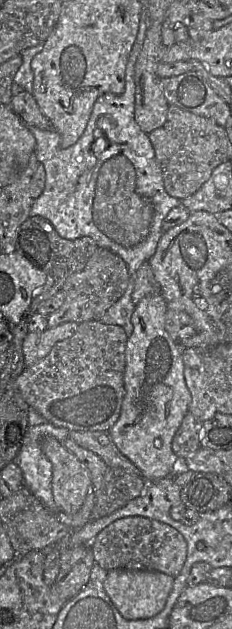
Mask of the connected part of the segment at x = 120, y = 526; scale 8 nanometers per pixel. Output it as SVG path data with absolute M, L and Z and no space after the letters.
M143 516L117 519L103 529L91 544L95 562L104 570L146 570L176 577L186 561L187 543L175 528Z

